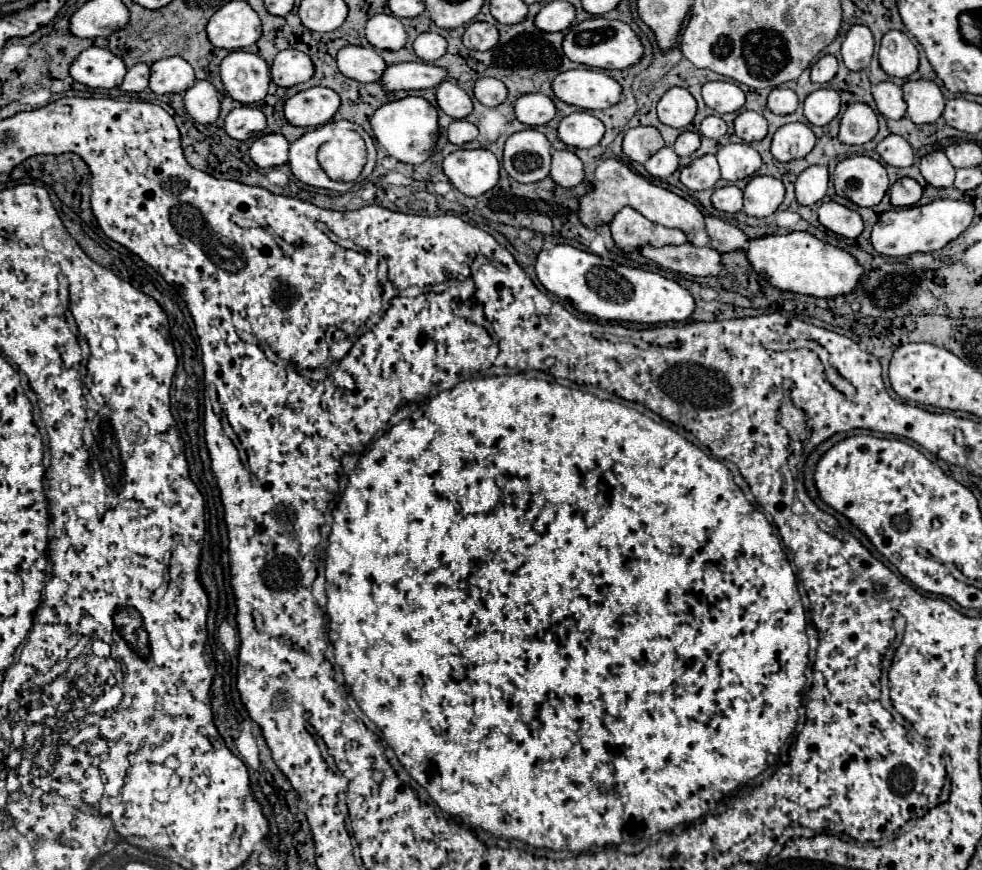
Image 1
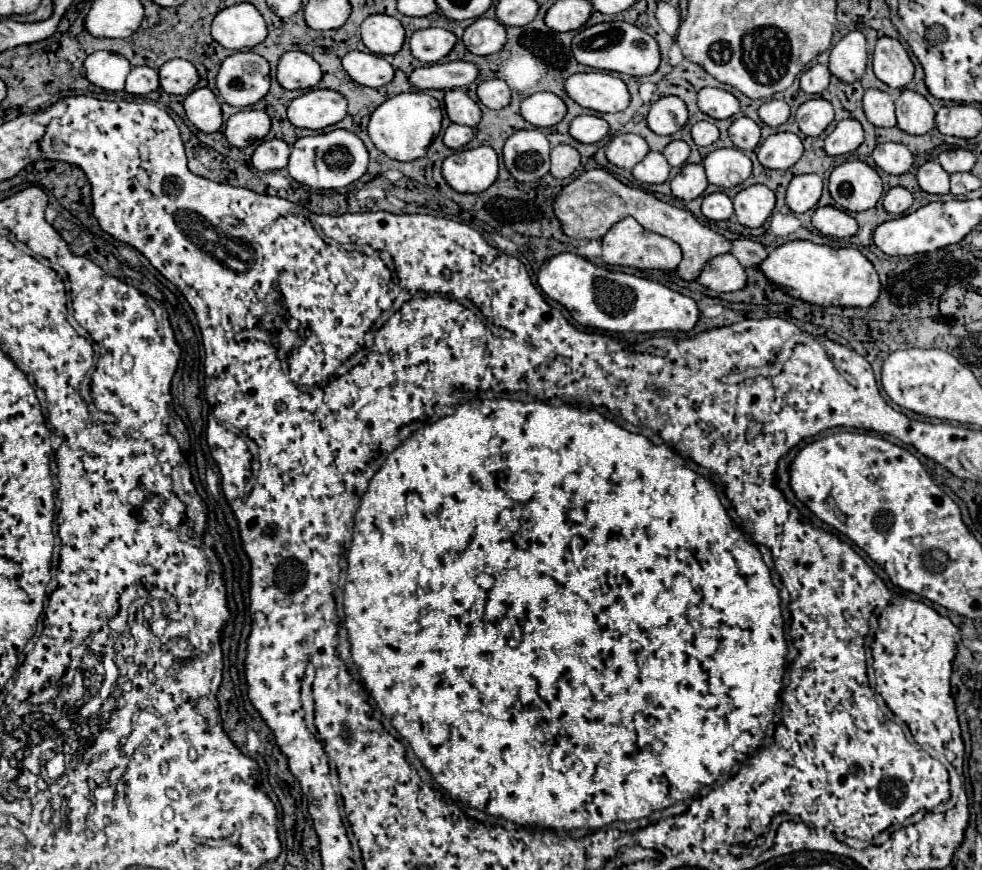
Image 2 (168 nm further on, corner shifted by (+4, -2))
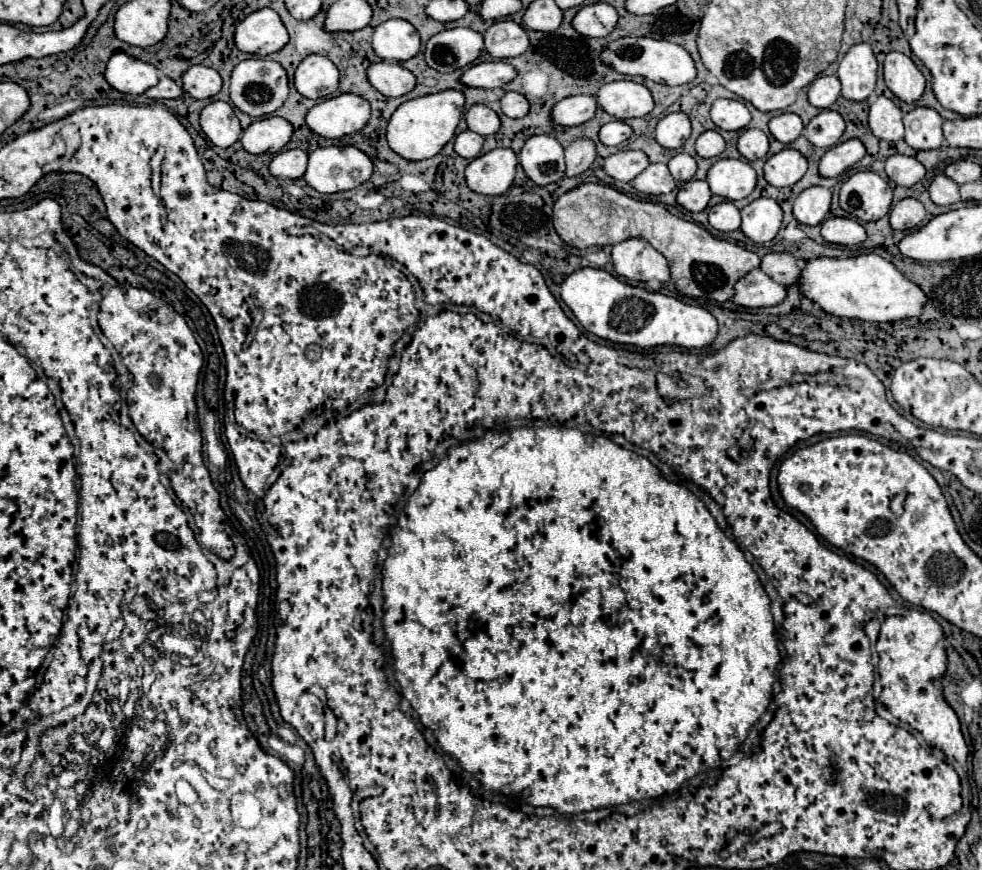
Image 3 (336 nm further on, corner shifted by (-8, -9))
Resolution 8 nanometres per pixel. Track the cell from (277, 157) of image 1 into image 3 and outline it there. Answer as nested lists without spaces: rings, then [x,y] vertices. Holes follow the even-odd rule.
[[[302,149],[278,153],[270,163],[270,173],[278,179],[300,179],[306,173],[308,155]]]

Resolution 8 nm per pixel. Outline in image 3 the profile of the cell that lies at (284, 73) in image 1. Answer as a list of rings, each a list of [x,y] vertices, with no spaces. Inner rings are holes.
[[[308,55],[296,69],[294,85],[308,99],[324,99],[338,91],[338,67],[324,55]]]

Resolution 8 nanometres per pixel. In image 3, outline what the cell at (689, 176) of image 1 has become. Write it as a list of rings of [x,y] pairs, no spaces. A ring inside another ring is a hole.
[[[686,181],[676,195],[676,201],[686,209],[686,211],[702,211],[706,209],[712,193],[706,181]]]

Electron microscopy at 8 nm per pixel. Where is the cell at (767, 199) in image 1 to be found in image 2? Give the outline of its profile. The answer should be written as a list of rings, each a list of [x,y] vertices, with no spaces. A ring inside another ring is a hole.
[[[752,184],[734,196],[734,212],[738,222],[748,228],[758,228],[774,210],[776,196],[764,184]]]

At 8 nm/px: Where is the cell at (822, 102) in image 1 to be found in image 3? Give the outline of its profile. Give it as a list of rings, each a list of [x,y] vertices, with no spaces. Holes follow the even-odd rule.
[[[822,111],[804,127],[804,137],[816,147],[834,147],[842,133],[844,119],[836,111]]]

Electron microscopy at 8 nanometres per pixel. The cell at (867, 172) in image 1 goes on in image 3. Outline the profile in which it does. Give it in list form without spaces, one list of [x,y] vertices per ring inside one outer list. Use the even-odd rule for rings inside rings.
[[[858,171],[840,187],[840,207],[864,223],[884,217],[890,205],[892,189],[872,171]]]

